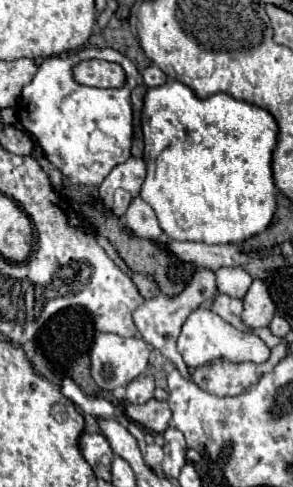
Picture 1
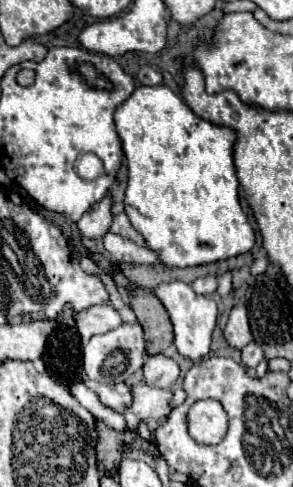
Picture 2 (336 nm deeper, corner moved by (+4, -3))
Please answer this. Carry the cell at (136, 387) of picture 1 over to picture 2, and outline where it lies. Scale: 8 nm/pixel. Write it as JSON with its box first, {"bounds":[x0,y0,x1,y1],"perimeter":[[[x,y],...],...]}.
{"bounds":[144,354,180,388],"perimeter":[[[164,354],[148,356],[148,360],[144,364],[144,382],[148,386],[170,388],[178,376],[180,376],[180,368],[172,358],[168,358]]]}

